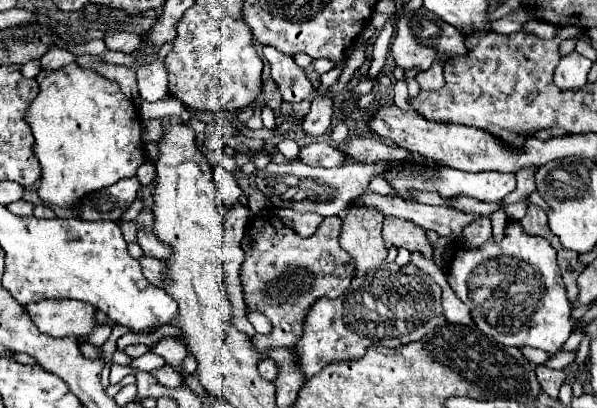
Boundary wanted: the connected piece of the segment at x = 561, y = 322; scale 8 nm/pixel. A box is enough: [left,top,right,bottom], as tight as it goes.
[448,220,570,354]

